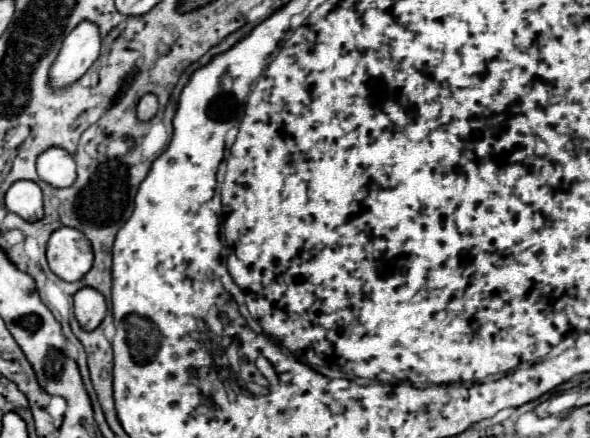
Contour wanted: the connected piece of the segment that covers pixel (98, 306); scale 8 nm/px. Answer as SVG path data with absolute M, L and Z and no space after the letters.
M82 288L76 292L74 312L76 312L76 320L84 330L92 332L94 328L98 328L98 324L106 316L106 310L108 308L104 296L100 296L100 292L96 292L94 288Z

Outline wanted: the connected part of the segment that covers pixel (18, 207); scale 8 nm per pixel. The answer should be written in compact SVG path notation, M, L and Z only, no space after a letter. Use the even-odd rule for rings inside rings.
M18 180L12 184L12 188L6 192L6 208L20 218L28 222L42 220L42 190L36 182L30 180Z

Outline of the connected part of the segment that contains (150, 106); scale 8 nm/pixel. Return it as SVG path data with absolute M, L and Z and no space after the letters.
M148 94L148 96L142 96L140 102L138 102L138 120L142 122L148 122L156 116L158 112L158 100L154 94Z

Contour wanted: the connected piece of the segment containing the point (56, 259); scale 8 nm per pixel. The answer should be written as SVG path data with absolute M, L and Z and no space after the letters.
M66 226L50 236L46 256L50 270L66 282L82 280L92 268L94 260L90 240L80 230Z

